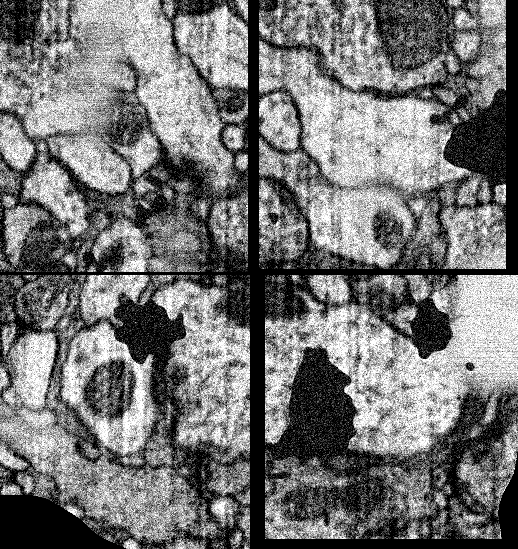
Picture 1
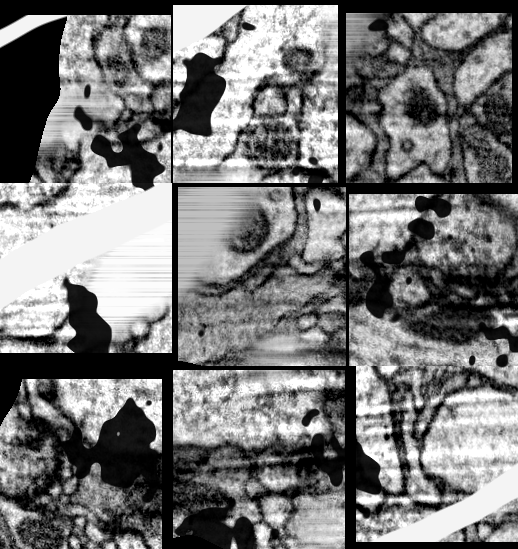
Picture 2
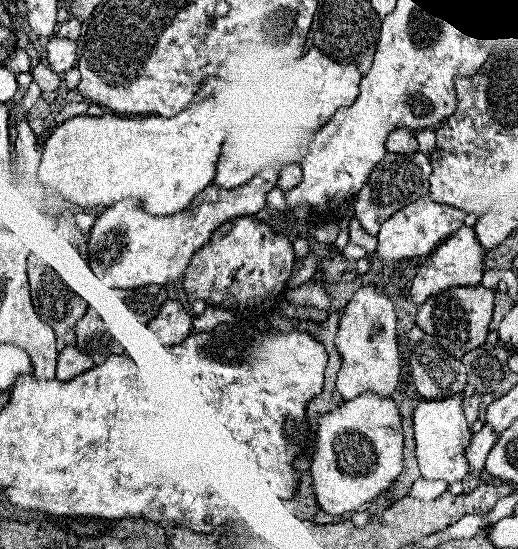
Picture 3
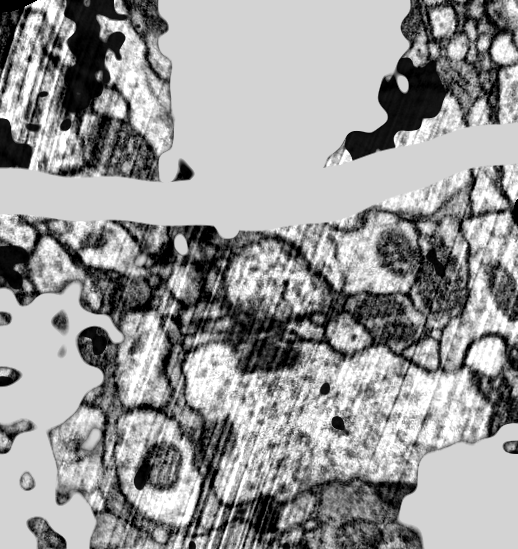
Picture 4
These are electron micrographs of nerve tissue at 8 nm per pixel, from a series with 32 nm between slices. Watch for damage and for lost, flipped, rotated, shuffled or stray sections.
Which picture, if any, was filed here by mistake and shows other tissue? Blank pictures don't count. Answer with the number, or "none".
none

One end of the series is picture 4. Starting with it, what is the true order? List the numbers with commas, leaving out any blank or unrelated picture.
4, 3, 1, 2

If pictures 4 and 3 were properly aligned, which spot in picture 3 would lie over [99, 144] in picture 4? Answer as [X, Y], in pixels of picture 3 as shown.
[413, 177]

